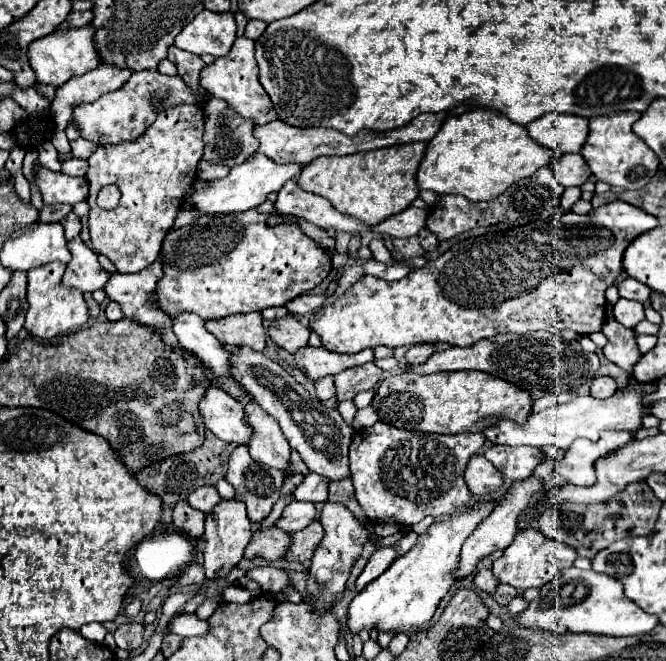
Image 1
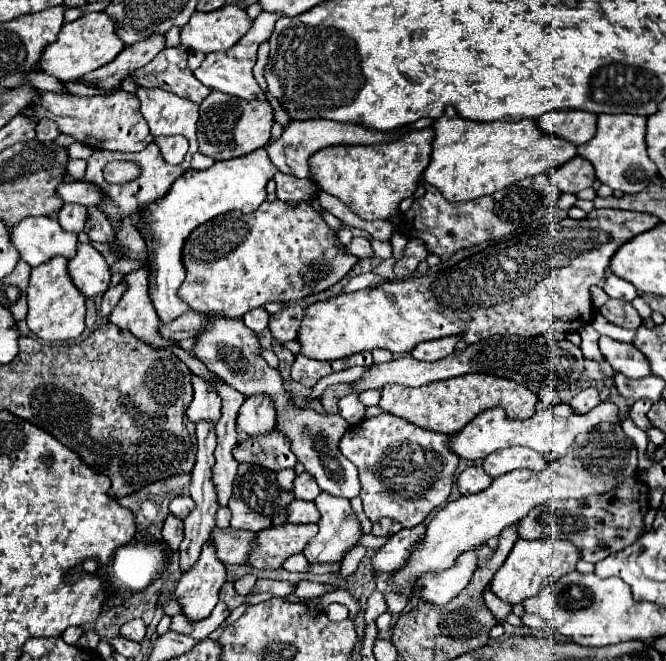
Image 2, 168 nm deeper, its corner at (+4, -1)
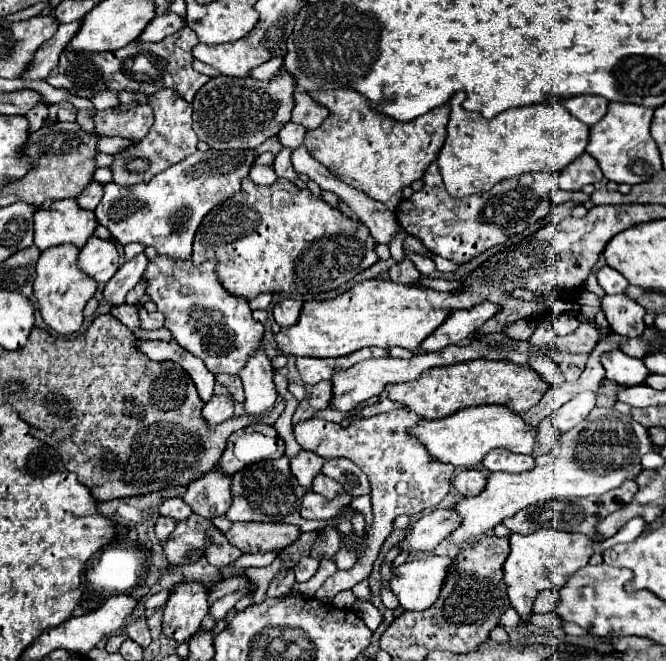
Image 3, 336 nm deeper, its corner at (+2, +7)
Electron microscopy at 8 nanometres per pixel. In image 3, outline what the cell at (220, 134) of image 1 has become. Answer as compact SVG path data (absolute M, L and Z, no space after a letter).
M284 67L268 81L218 75L200 87L192 101L194 131L198 139L208 143L212 149L256 149L290 121L294 93L294 77L290 77Z

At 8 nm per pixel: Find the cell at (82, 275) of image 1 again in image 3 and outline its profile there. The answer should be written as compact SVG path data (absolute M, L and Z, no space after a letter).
M90 237L86 247L80 251L80 269L96 283L108 283L120 267L120 255L110 239Z

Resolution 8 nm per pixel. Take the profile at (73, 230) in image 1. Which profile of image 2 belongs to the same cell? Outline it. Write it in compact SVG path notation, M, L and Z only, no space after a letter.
M64 205L60 211L58 211L58 221L60 221L60 227L64 231L72 231L72 233L80 233L84 229L84 223L86 223L86 207L84 205Z

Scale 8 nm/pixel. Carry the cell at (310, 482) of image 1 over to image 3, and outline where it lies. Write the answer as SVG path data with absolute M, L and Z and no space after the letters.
M300 451L294 459L290 459L292 473L300 481L300 485L306 489L310 489L310 483L314 479L314 475L320 473L322 465L324 465L324 459L312 451Z

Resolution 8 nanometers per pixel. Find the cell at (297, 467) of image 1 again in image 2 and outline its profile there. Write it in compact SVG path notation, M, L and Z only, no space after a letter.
M272 431L268 437L248 437L234 447L234 457L238 463L256 463L272 471L294 469L296 455L290 451L290 441Z

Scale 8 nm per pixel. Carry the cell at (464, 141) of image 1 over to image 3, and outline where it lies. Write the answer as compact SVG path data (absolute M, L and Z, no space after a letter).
M456 93L450 99L450 121L448 121L448 135L444 141L444 147L440 149L440 155L436 159L444 185L452 197L466 197L472 193L484 193L496 183L524 175L524 173L560 173L566 165L570 165L576 157L580 157L590 141L590 127L582 125L576 117L570 117L566 109L562 109L562 103L538 103L538 105L526 105L516 107L500 113L494 119L484 119L476 111L466 111L462 107L462 101L466 99L464 93Z

